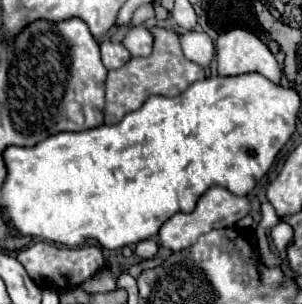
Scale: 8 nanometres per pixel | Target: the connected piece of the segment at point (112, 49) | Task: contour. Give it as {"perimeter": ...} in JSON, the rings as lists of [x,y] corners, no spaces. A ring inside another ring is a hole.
{"perimeter":[[[107,40],[101,44],[101,58],[107,70],[115,70],[115,68],[125,66],[131,60],[131,54],[127,52],[123,44],[113,44]]]}

